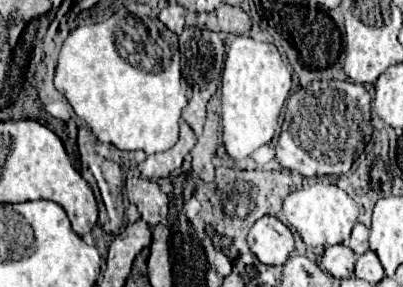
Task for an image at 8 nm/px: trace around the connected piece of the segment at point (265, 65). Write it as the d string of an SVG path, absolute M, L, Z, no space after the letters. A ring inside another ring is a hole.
M236 35L228 47L222 73L222 137L232 159L244 159L272 141L288 91L290 69L284 65L276 45Z

